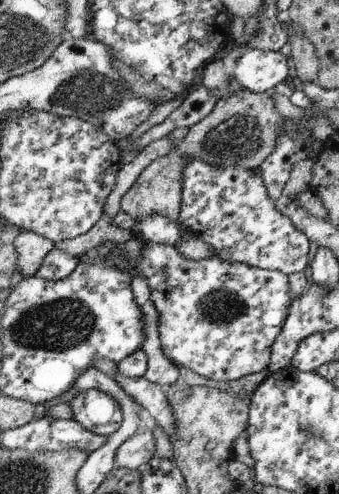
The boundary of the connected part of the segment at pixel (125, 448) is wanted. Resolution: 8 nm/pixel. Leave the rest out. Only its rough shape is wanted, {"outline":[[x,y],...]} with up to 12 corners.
{"outline":[[151,430],[116,449],[115,467],[141,469],[156,452]]}

